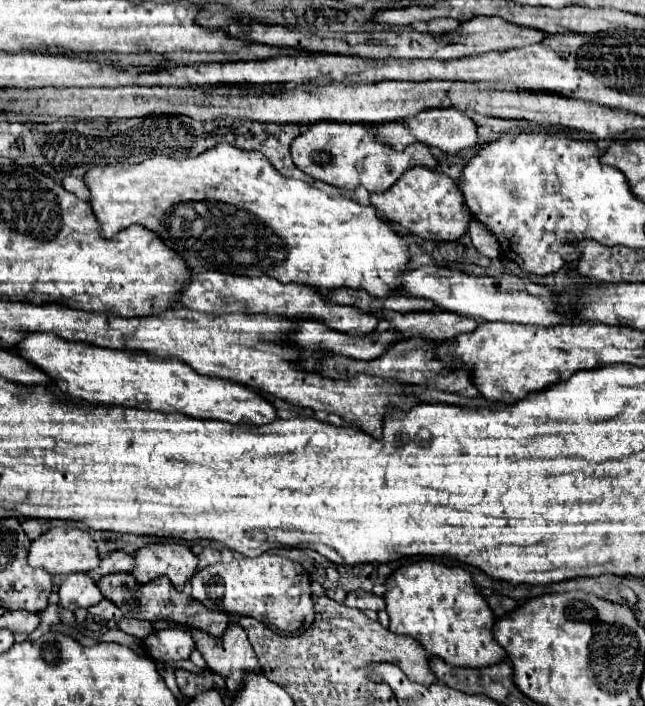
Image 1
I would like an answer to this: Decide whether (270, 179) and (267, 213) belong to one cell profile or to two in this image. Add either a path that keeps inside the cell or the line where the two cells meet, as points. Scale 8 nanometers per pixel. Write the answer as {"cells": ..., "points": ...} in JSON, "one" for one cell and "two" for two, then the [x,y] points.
{"cells":"one","points":[[275,186]]}

